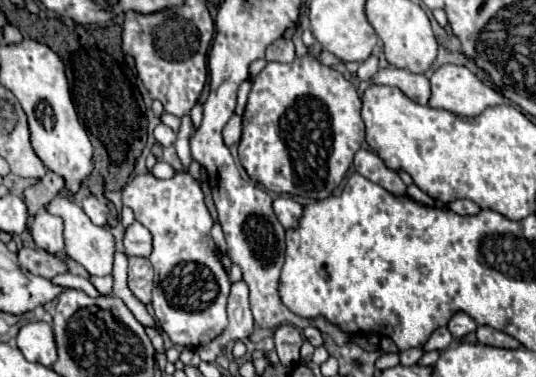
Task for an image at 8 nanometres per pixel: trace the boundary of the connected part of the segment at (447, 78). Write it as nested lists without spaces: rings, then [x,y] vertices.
[[[444,64],[430,76],[430,108],[442,108],[458,116],[478,116],[490,106],[504,104],[504,98],[482,84],[464,66]]]

